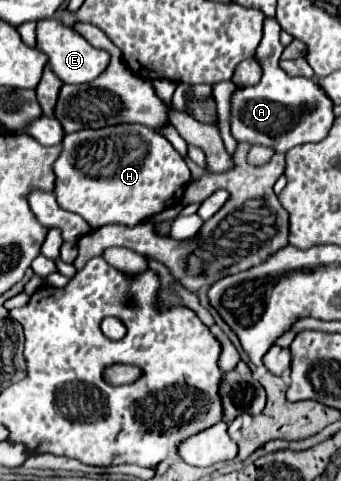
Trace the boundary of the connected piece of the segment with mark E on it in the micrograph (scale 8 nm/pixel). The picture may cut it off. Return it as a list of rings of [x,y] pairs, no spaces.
[[[39,21],[37,23],[37,49],[49,57],[53,73],[67,85],[81,85],[97,79],[109,67],[109,53],[91,47],[75,29],[61,25],[61,21]]]

